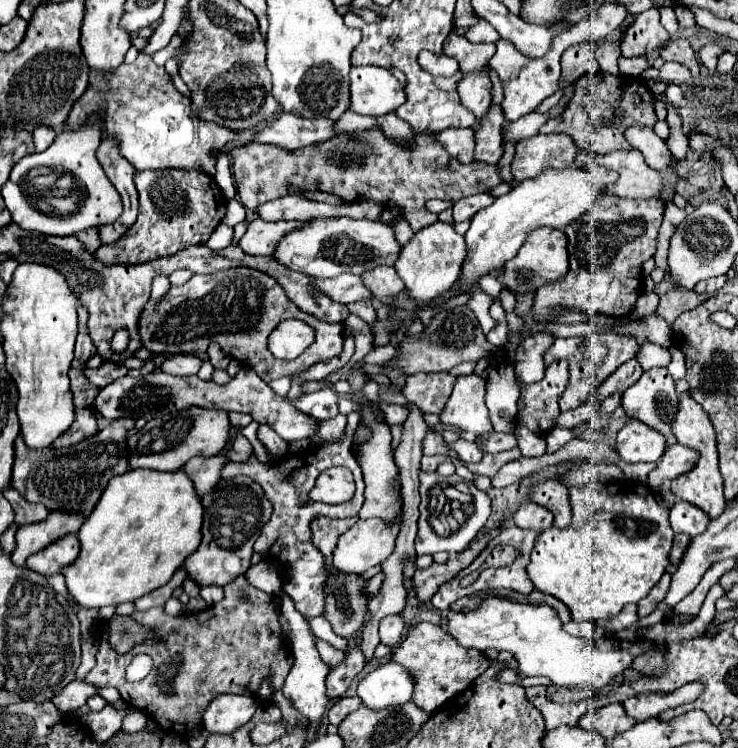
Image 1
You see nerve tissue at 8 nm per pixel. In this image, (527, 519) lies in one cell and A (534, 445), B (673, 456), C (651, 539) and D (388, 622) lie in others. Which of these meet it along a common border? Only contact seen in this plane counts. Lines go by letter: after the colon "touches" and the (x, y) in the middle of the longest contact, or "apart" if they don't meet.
A: apart
B: apart
C: touches (545, 529)
D: apart

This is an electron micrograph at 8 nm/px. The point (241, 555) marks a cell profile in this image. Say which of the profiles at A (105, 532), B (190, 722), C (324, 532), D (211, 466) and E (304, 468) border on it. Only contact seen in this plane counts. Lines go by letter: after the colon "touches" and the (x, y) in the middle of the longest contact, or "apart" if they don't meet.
A: touches (200, 531)
B: touches (233, 579)
C: apart
D: touches (212, 488)
E: touches (264, 495)

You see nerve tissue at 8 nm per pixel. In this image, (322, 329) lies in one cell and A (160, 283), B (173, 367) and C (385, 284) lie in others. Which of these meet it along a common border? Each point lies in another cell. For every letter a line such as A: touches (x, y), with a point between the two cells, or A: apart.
A: touches (162, 296)
B: touches (190, 353)
C: apart

